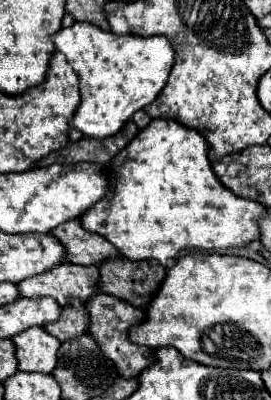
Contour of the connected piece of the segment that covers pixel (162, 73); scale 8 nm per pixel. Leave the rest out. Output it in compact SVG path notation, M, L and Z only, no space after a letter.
M75 22L69 28L61 28L53 34L53 44L67 56L67 62L79 76L81 104L73 114L71 126L83 136L97 140L117 134L137 110L159 96L175 60L173 46L165 36L119 36L87 22Z

